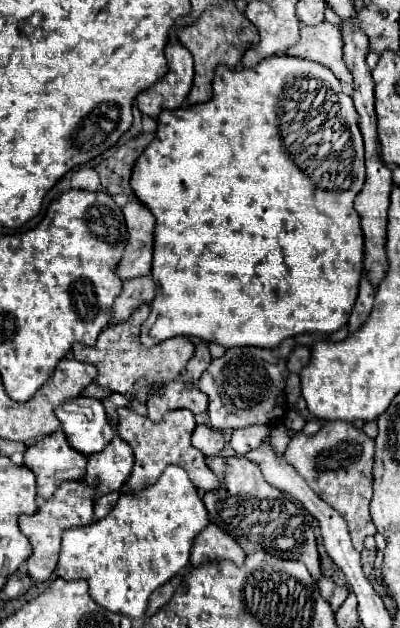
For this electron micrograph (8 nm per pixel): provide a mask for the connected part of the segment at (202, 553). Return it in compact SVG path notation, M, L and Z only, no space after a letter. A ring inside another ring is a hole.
M210 523L194 539L190 563L194 567L198 567L200 563L206 563L206 561L228 559L236 565L242 565L244 557L246 557L246 553L242 551L242 547L238 543L234 543L234 539L230 539L230 535L226 535L222 529L218 529L214 523Z

